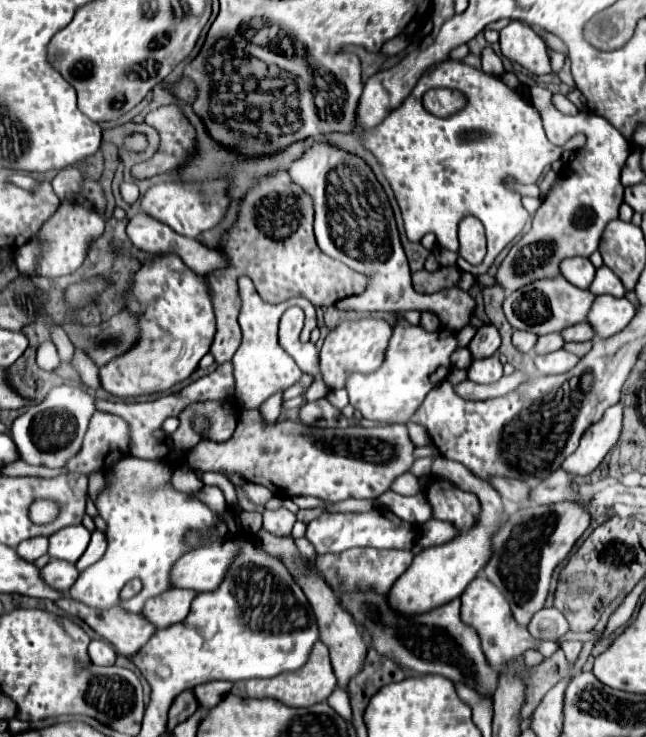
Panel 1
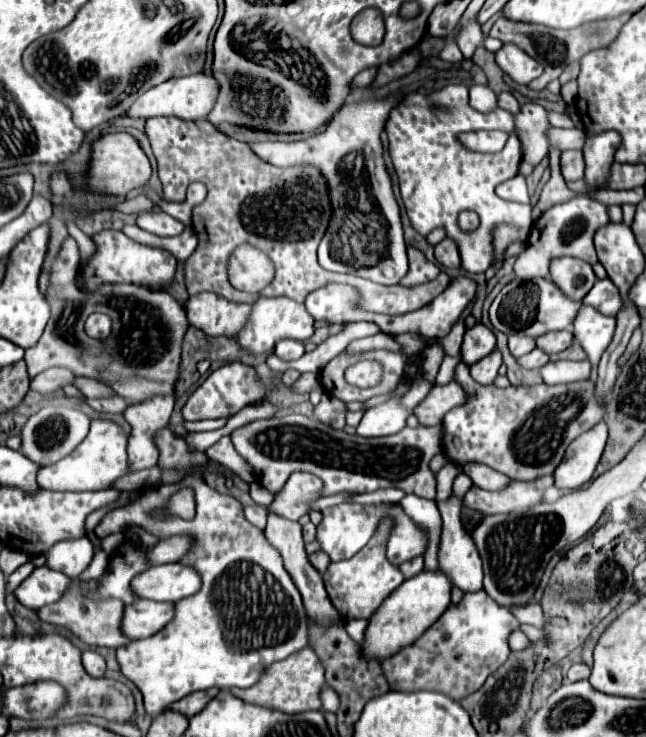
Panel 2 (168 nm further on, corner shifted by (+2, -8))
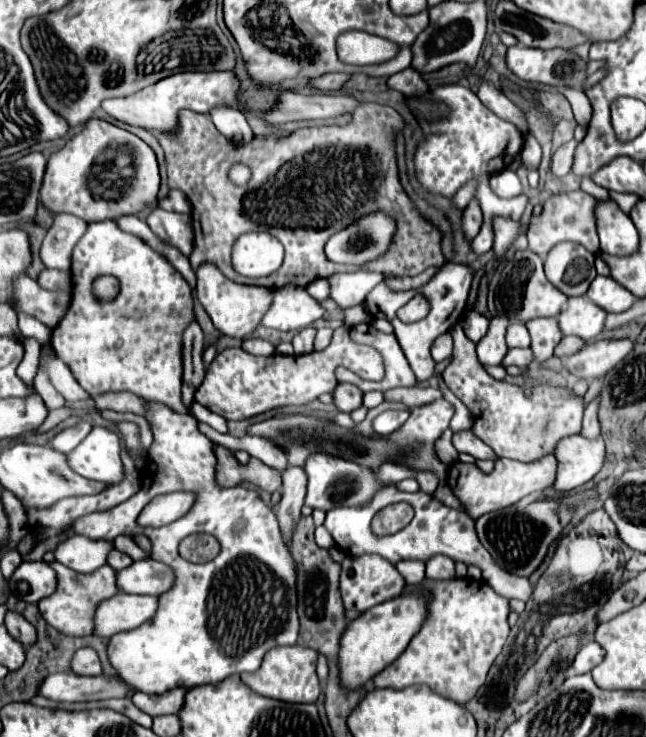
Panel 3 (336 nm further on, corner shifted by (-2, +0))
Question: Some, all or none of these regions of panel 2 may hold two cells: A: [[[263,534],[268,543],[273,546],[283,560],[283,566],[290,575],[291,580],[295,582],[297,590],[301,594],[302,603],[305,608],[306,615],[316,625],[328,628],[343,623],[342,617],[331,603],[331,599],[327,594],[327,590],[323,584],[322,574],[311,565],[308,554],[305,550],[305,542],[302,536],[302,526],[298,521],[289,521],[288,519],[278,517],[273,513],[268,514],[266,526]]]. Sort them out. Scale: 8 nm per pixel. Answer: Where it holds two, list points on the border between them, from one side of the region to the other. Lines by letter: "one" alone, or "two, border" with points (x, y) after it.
A: one

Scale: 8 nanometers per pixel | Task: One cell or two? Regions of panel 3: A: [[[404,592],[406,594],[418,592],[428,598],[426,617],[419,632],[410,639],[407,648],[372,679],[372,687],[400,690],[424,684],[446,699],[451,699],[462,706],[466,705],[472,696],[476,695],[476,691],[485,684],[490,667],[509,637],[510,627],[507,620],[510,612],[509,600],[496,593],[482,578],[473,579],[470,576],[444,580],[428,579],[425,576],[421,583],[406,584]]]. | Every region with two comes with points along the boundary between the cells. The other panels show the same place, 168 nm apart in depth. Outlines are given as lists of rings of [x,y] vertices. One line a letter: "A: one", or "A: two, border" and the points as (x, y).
A: one

